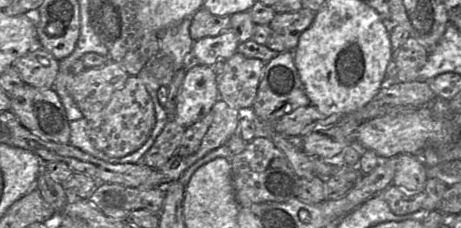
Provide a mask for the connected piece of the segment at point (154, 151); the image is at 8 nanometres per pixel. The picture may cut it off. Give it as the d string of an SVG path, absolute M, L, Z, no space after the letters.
M174 119L168 120L138 163L154 169L160 168L181 146L185 130L186 127L179 125Z

